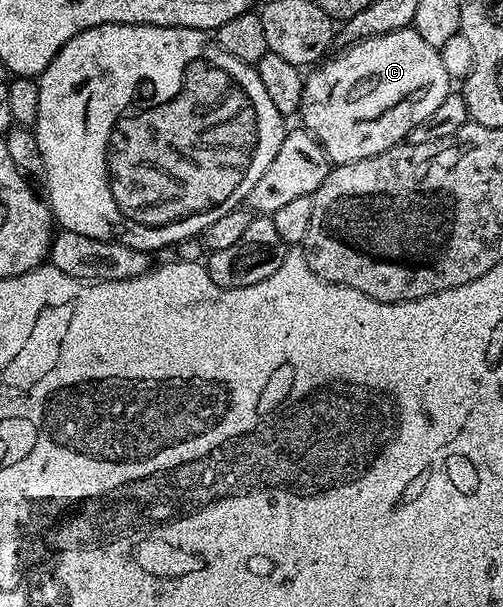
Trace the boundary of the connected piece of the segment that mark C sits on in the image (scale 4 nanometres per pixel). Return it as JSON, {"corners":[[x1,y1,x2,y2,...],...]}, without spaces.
{"corners":[[416,30,386,32,386,36,363,38,361,42,345,45,343,49,341,54,333,53,307,71,298,111,298,118,304,121,301,122,303,129,320,141,329,163,366,160,386,152,391,146,401,145,409,132,433,115,450,93,450,79,439,49,426,44]]}

